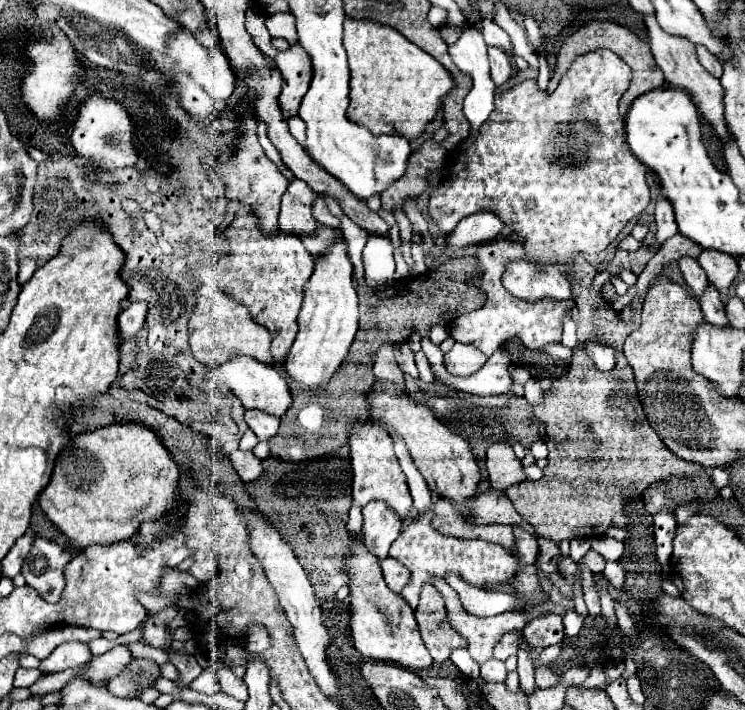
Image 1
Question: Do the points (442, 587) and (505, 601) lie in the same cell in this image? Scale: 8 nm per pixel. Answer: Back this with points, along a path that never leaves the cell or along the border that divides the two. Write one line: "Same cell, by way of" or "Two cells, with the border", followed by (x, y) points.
Two cells, with the border (446, 580), (460, 595), (462, 606), (464, 606), (464, 610), (468, 614), (479, 617), (492, 617), (504, 612), (524, 608)

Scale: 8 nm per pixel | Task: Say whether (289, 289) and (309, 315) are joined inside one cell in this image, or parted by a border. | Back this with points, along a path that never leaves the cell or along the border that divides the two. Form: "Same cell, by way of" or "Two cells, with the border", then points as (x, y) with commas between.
Two cells, with the border (279, 367), (288, 355), (294, 343), (295, 335), (298, 333), (297, 319), (299, 311), (302, 309), (304, 288), (313, 274), (314, 264)

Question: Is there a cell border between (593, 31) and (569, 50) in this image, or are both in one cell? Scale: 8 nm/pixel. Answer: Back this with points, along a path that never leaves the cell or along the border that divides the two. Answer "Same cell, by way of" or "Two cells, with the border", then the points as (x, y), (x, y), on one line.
Same cell, by way of (580, 41)

